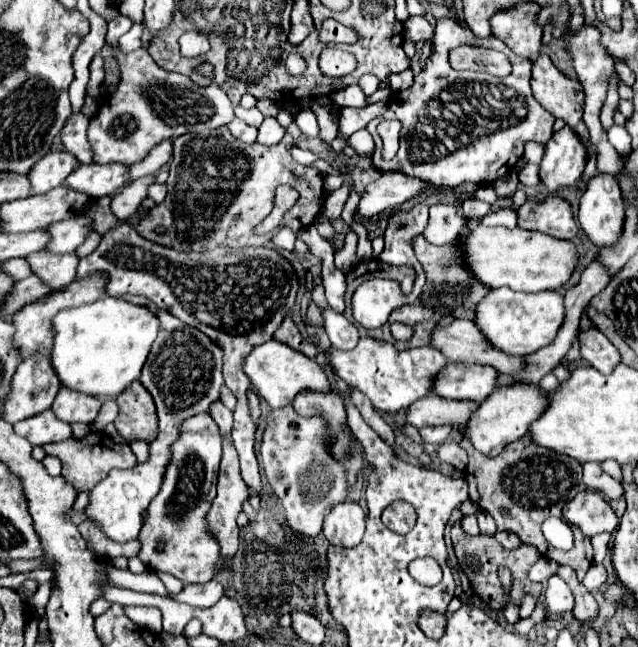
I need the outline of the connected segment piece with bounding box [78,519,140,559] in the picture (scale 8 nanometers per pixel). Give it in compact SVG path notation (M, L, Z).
M86 519L86 521L82 521L80 525L78 525L78 529L80 529L80 533L84 535L84 539L88 541L88 549L90 551L94 551L98 557L102 557L102 559L114 559L114 557L118 557L118 555L124 555L124 557L134 557L134 555L138 555L138 551L140 551L140 541L138 539L134 539L134 541L126 541L126 543L118 543L118 541L112 541L112 539L108 539L104 533L102 533L102 529L94 523L94 521L90 521L90 519Z

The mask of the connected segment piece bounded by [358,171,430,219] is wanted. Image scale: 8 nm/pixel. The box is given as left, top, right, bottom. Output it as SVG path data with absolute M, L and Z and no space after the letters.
M384 171L376 181L372 181L358 205L358 217L376 217L420 193L430 183L418 177L410 177L400 171Z

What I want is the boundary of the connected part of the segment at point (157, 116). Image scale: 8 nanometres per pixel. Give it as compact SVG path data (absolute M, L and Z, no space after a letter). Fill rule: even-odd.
M118 15L108 22L106 43L112 47L122 73L120 83L100 103L88 125L88 141L96 163L132 165L144 159L146 153L164 139L174 139L184 133L200 133L228 123L228 97L220 87L200 87L182 73L164 71L144 47L124 53L116 41L130 27L132 21L126 15Z

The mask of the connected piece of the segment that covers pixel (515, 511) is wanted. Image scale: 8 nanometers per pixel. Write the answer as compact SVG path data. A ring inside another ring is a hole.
M530 433L506 445L504 451L496 457L488 457L476 451L476 447L466 437L460 441L460 447L466 449L468 453L468 467L464 479L470 485L470 497L480 509L488 511L494 517L498 531L516 533L522 543L534 545L544 557L554 559L560 565L570 565L576 571L578 579L582 581L588 567L592 565L590 539L584 537L582 531L574 533L574 549L564 553L560 549L554 549L540 531L544 519L552 515L562 517L562 507L580 493L580 487L584 487L582 465L568 455L556 453L552 449L536 447ZM504 509L508 511L508 515L502 513Z

